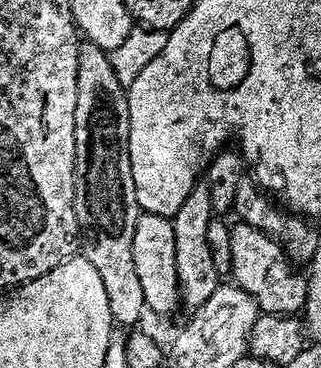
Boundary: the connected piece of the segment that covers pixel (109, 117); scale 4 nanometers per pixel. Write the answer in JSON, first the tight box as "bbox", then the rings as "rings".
{"bbox":[76,40,146,326],"rings":[[[87,40],[80,43],[76,141],[76,215],[82,227],[82,256],[94,264],[106,288],[113,323],[132,326],[146,314],[142,284],[134,268],[134,228],[141,216],[128,151],[128,95],[114,76],[108,54]]]}

